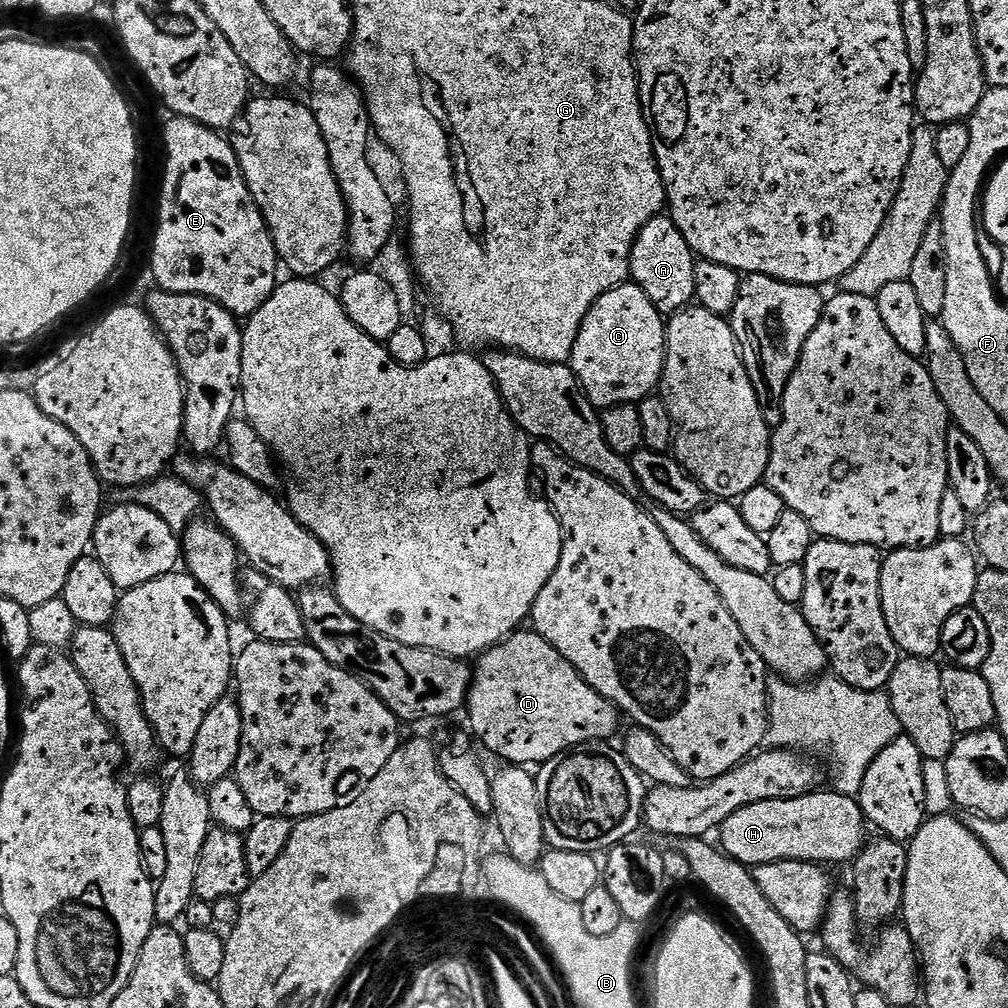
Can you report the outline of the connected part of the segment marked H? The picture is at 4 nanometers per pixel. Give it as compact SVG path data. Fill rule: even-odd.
M809 790L803 794L781 796L778 800L763 800L750 806L742 806L742 810L734 810L730 818L718 829L719 845L724 855L732 857L740 864L755 866L769 864L779 860L809 860L812 864L829 866L828 864L844 864L855 860L866 843L864 828L866 821L860 809L860 801L855 796L844 796L835 790L816 792Z

